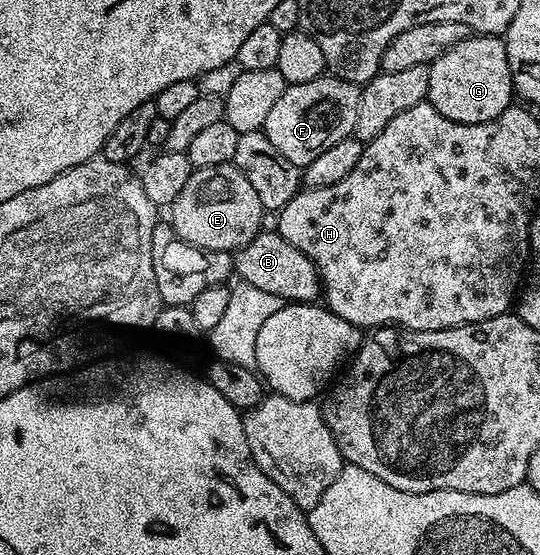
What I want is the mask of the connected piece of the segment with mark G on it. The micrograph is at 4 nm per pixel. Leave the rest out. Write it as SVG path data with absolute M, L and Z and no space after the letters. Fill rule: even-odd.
M470 34L458 46L450 46L442 58L438 58L428 65L430 70L430 90L427 103L438 110L446 118L463 124L481 124L498 118L514 100L512 87L512 75L510 74L510 62L506 58L506 46L500 36L486 36L483 34Z

